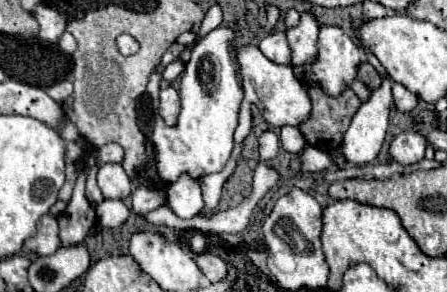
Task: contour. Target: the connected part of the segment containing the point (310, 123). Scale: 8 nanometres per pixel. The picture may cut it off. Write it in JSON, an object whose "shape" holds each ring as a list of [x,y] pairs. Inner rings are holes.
{"shape":[[[304,82],[312,102],[312,112],[298,128],[310,146],[332,152],[342,144],[352,114],[360,108],[360,98],[352,90],[342,90],[338,96],[328,96],[316,82]]]}

